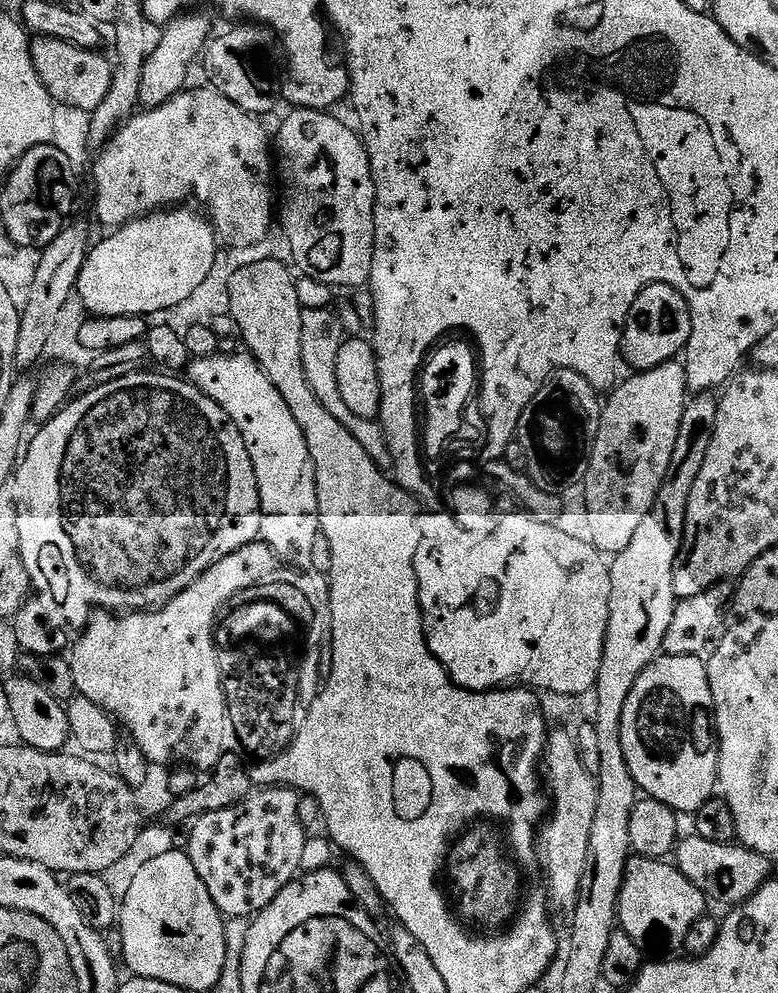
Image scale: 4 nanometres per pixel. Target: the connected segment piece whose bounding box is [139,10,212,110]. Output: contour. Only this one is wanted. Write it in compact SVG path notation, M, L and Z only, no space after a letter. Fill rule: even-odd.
M192 10L189 11L187 14L181 14L176 17L176 19L171 20L169 24L166 25L166 27L163 29L164 32L160 36L160 41L157 42L155 41L154 47L149 51L147 55L147 60L145 62L144 69L142 70L142 80L141 80L141 94L140 94L140 102L139 102L139 107L141 109L147 110L149 108L157 108L158 106L162 106L166 102L170 102L170 98L174 98L179 94L179 92L185 91L186 85L184 84L188 80L188 71L191 70L192 68L192 63L199 61L201 59L202 53L205 51L206 45L209 43L210 40L210 35L208 36L208 31L211 30L212 24L210 21L207 20L206 17L203 16L203 11L200 10Z

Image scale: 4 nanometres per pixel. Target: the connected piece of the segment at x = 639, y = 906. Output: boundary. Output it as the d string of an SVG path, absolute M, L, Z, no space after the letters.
M633 855L626 866L620 891L618 924L639 946L646 946L651 940L682 942L686 934L690 934L690 926L706 914L704 904L704 892L698 890L675 863L664 858Z

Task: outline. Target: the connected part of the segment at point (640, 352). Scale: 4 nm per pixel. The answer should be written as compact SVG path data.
M648 284L638 294L638 298L630 306L630 314L624 320L624 331L620 338L619 351L622 360L636 372L648 372L651 368L657 368L663 364L675 361L676 356L688 344L688 339L693 339L692 319L690 318L690 306L678 290L674 290L668 284Z

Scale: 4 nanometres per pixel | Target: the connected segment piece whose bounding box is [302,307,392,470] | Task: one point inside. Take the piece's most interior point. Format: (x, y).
(322, 334)

